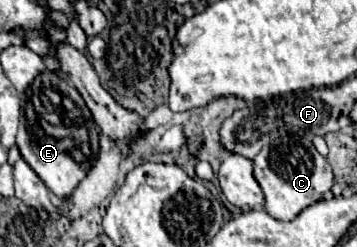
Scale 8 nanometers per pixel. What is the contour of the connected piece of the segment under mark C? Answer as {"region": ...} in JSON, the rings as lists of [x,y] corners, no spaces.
{"region":[[[279,137],[279,141],[271,141],[271,145],[265,145],[253,159],[255,163],[255,179],[261,185],[265,193],[265,211],[281,221],[291,221],[295,219],[305,207],[313,205],[315,201],[321,199],[323,193],[327,193],[333,187],[333,169],[327,163],[323,155],[315,149],[309,137]]]}

